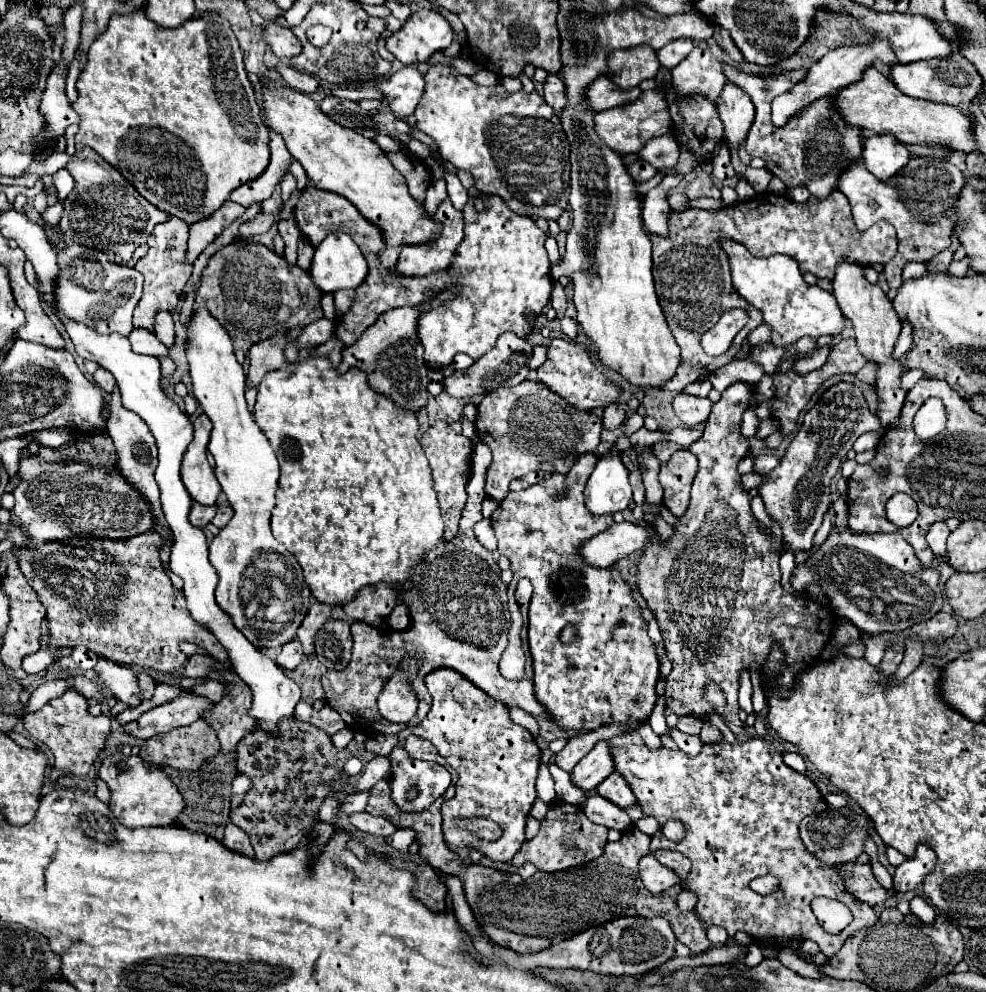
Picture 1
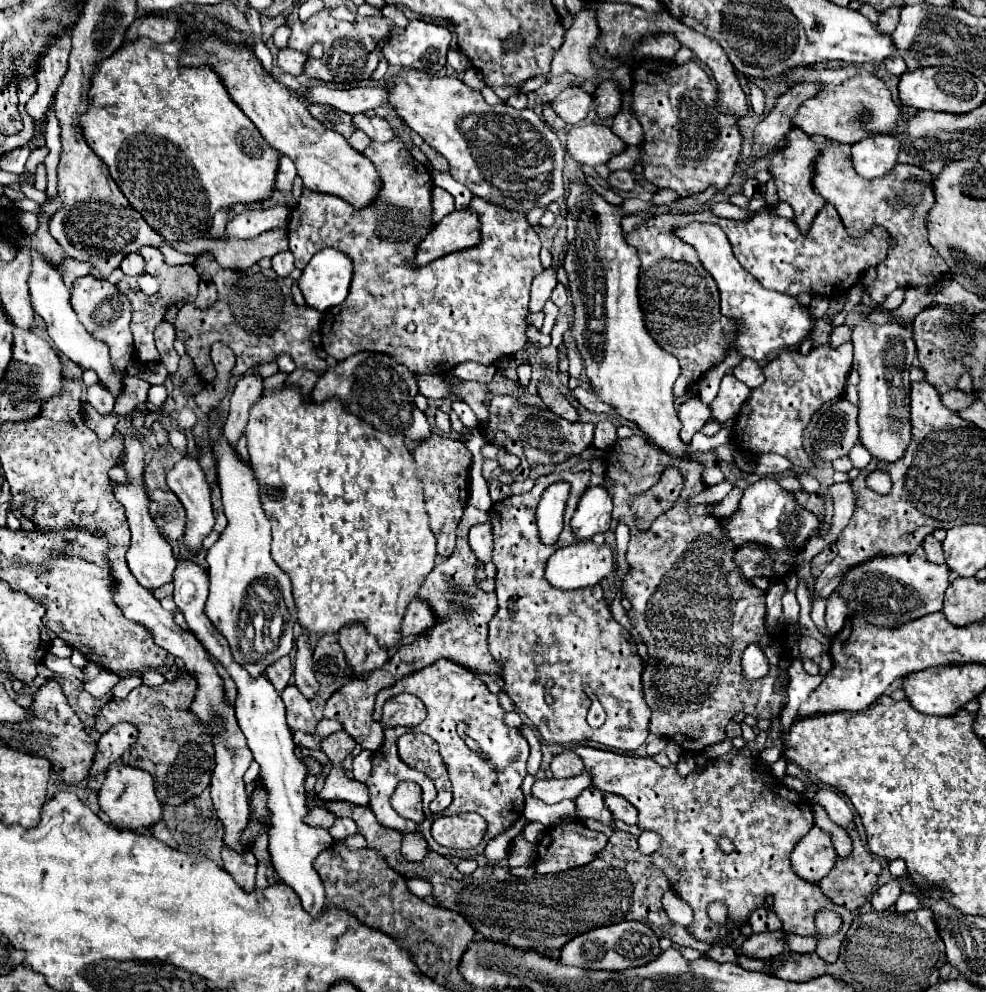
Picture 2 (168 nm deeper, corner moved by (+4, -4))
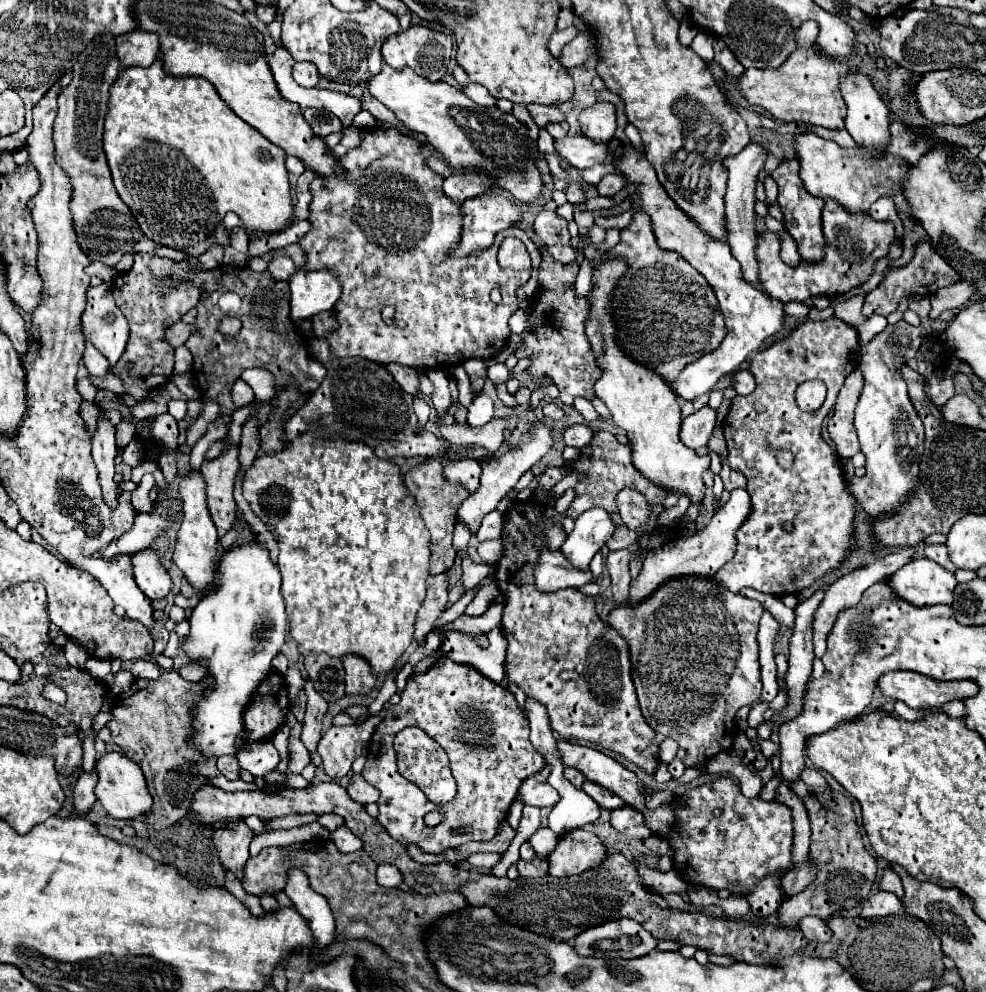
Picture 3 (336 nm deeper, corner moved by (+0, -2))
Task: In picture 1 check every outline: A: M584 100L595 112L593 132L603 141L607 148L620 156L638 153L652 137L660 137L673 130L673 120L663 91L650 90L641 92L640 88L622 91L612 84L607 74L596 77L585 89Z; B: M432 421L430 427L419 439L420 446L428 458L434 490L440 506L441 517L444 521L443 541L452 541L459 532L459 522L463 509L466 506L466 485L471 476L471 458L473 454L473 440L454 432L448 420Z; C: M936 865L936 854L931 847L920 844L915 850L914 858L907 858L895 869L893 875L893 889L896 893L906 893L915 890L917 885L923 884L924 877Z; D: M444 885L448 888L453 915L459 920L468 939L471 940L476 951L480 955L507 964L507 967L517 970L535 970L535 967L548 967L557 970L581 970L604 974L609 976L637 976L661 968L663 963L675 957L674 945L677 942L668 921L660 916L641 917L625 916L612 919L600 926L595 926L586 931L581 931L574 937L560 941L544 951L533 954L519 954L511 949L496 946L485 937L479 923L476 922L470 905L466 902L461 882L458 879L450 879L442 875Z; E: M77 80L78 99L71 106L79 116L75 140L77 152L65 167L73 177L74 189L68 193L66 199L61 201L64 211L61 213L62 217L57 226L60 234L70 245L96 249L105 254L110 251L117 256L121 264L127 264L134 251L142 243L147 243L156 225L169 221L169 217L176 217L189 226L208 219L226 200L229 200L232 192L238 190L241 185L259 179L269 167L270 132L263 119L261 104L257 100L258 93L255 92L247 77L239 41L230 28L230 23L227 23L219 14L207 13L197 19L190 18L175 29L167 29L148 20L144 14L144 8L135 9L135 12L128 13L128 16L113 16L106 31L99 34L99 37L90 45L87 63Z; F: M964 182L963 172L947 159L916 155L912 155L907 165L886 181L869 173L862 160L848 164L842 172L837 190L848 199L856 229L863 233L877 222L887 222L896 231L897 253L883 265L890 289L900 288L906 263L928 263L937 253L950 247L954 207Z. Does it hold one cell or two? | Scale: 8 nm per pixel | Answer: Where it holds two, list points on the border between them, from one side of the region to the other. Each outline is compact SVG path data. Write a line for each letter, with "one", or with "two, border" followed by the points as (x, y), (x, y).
A: two, border (641, 92), (632, 101), (595, 112)
B: one
C: one
D: one
E: two, border (77, 150), (83, 146), (93, 148), (142, 196), (169, 216)
F: one

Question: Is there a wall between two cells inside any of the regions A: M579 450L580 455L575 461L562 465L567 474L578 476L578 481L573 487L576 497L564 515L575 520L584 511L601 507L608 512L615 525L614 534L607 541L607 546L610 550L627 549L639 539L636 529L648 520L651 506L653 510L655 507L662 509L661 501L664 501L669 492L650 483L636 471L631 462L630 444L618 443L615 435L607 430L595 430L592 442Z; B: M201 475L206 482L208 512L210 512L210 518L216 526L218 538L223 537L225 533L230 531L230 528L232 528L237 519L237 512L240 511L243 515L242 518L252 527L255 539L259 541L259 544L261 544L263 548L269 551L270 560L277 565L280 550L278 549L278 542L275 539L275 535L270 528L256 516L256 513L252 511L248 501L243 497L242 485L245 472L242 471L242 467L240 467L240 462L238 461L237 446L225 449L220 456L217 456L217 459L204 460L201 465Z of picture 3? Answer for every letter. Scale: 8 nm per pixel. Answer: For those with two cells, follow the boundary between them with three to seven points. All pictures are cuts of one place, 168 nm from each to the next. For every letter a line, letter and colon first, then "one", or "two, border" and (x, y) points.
A: two, border (650, 506), (632, 488), (623, 488), (616, 495), (621, 521), (635, 530)
B: two, border (240, 467), (233, 480), (233, 490), (231, 492), (238, 510)

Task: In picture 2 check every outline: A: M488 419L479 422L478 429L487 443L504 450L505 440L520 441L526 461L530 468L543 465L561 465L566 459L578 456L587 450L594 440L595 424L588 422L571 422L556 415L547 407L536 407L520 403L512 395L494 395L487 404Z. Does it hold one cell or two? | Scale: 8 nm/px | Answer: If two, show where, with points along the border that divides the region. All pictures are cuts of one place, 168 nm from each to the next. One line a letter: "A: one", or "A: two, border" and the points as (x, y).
A: one

